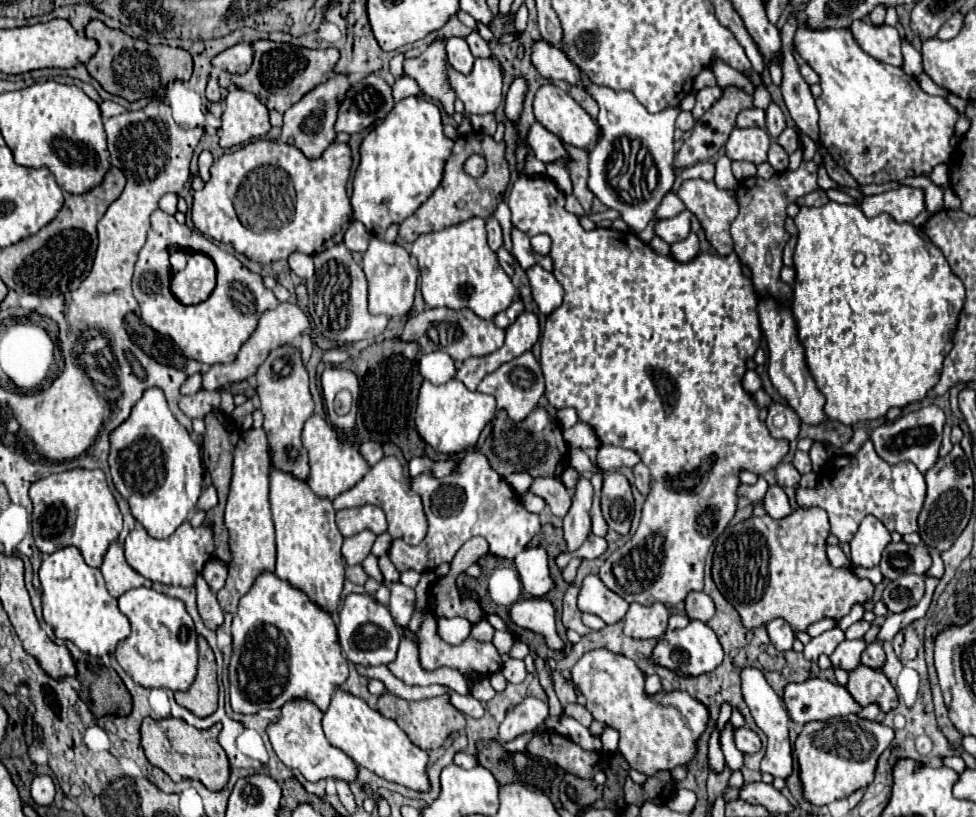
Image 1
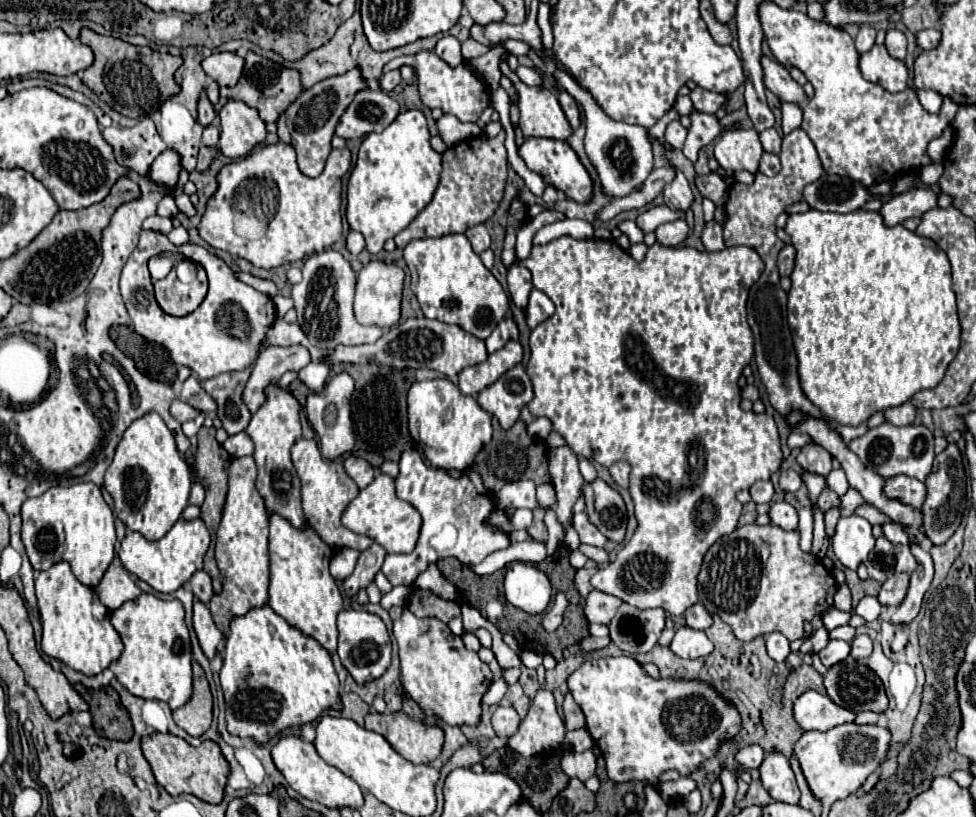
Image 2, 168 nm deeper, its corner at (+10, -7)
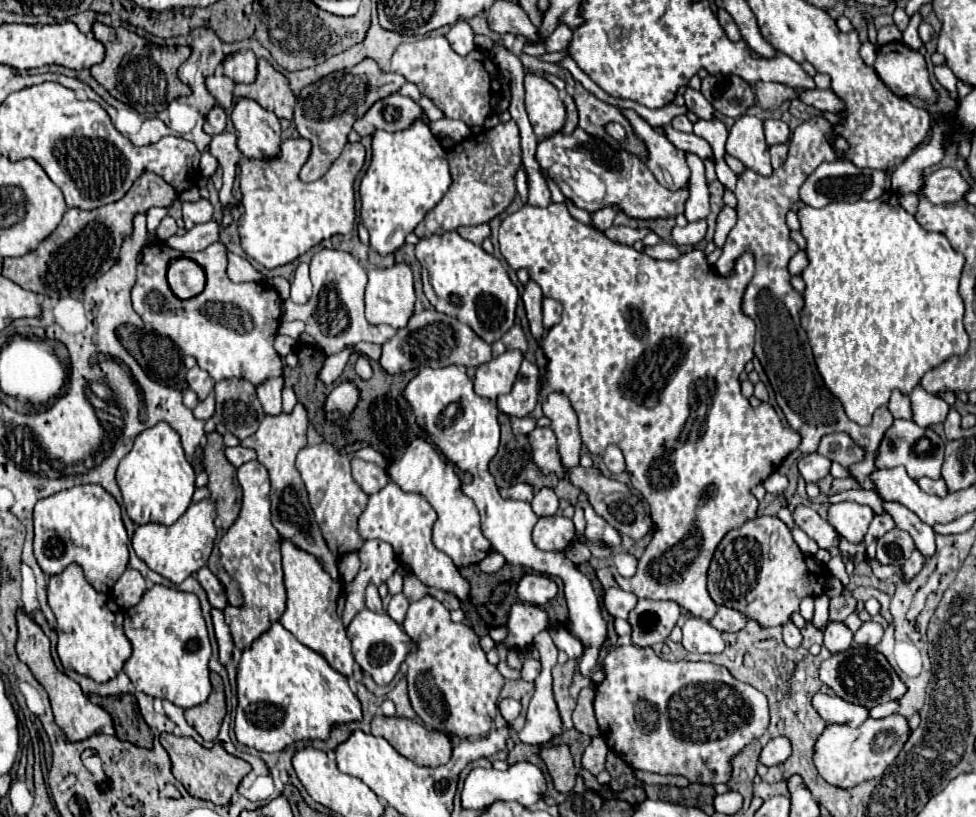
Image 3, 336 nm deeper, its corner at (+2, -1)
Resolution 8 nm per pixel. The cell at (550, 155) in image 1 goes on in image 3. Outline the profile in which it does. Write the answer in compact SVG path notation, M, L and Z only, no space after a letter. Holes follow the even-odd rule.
M583 129L573 133L555 133L551 137L539 139L535 159L549 177L561 187L563 195L569 197L577 207L585 211L597 211L607 205L617 205L629 217L635 219L657 219L675 217L683 213L683 203L687 199L687 189L669 191L657 183L645 163L625 151L611 151L603 141L587 135ZM579 193L605 193L601 199L583 199Z

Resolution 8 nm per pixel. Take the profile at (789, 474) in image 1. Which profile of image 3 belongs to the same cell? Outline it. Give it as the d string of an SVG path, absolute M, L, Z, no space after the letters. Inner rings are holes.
M809 453L809 455L803 455L799 461L797 461L797 469L801 473L801 477L807 481L807 483L815 483L819 481L821 477L829 475L829 465L831 461L819 453Z

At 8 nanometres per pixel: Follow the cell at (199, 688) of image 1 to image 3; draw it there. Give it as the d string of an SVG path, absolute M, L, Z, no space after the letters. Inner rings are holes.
M211 671L211 697L197 707L191 707L185 711L185 719L191 727L195 727L195 731L205 739L205 741L215 741L221 721L227 713L225 709L225 693L223 693L223 681L221 677Z

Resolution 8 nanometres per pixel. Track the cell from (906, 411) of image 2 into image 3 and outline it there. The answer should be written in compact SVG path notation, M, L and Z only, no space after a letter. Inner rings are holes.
M917 385L913 391L911 391L911 409L913 409L913 421L921 427L929 427L929 425L935 425L935 423L943 423L945 417L947 417L947 411L949 411L949 405L927 393L921 385Z

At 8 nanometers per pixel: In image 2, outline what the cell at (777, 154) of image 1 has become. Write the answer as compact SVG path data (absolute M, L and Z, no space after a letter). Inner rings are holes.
M763 153L763 159L761 159L761 165L759 165L759 171L767 177L771 175L777 175L781 171L781 163L779 163L779 157L775 153Z

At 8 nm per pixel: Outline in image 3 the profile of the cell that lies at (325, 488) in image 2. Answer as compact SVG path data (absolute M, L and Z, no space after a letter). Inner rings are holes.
M329 443L307 445L297 455L297 469L305 481L309 491L309 503L315 513L315 521L335 557L341 557L349 551L359 551L365 543L363 537L357 533L357 517L363 513L367 505L367 495L359 491L357 481L351 477L349 457L335 451Z

